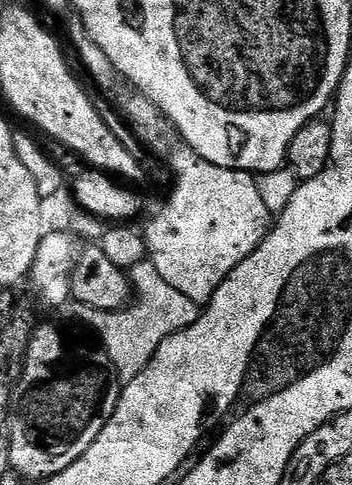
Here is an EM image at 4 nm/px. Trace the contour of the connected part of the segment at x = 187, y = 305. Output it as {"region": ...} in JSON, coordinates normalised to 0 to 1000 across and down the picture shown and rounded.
{"region":[[[423,532],[389,540],[366,555],[366,575],[384,612],[358,635],[344,635],[332,643],[278,643],[261,635],[244,635],[236,627],[213,627],[207,635],[216,647],[261,676],[256,682],[293,711],[295,726],[304,728],[327,759],[330,775],[349,788],[389,779],[389,771],[401,771],[401,763],[412,763],[412,755],[423,755],[423,746],[435,738],[435,730],[446,730],[457,705],[469,705],[469,697],[548,672],[548,664],[560,664],[571,641],[568,621],[526,614],[526,606],[514,606],[514,598],[480,590],[480,581],[469,581],[469,573],[457,573],[446,548]]]}

